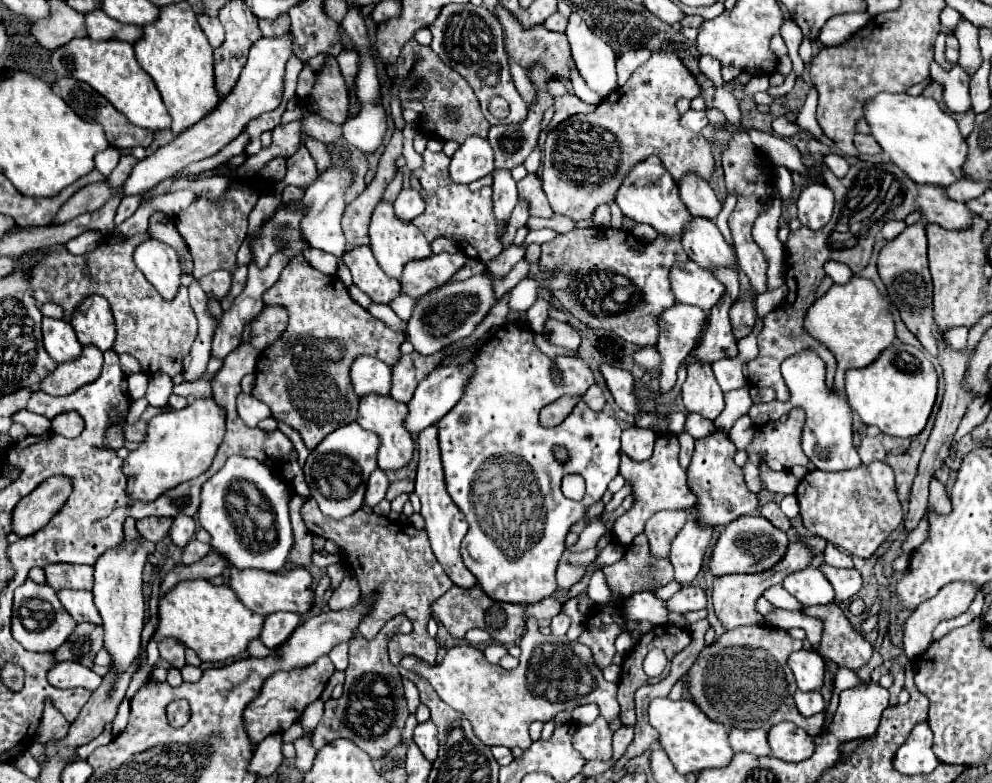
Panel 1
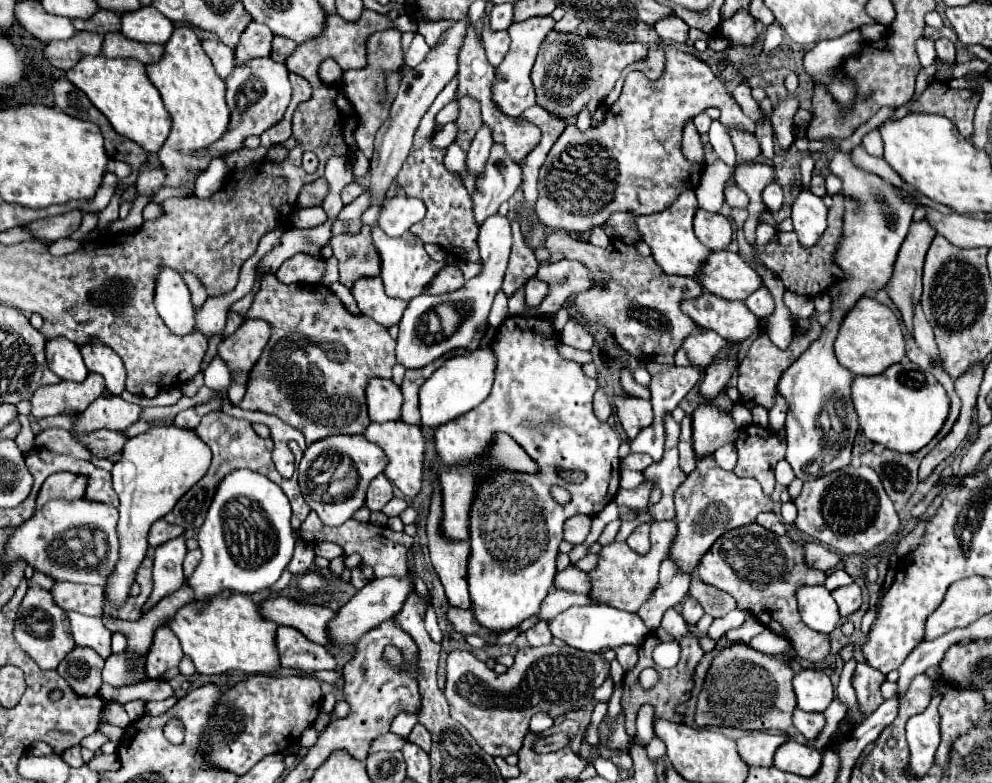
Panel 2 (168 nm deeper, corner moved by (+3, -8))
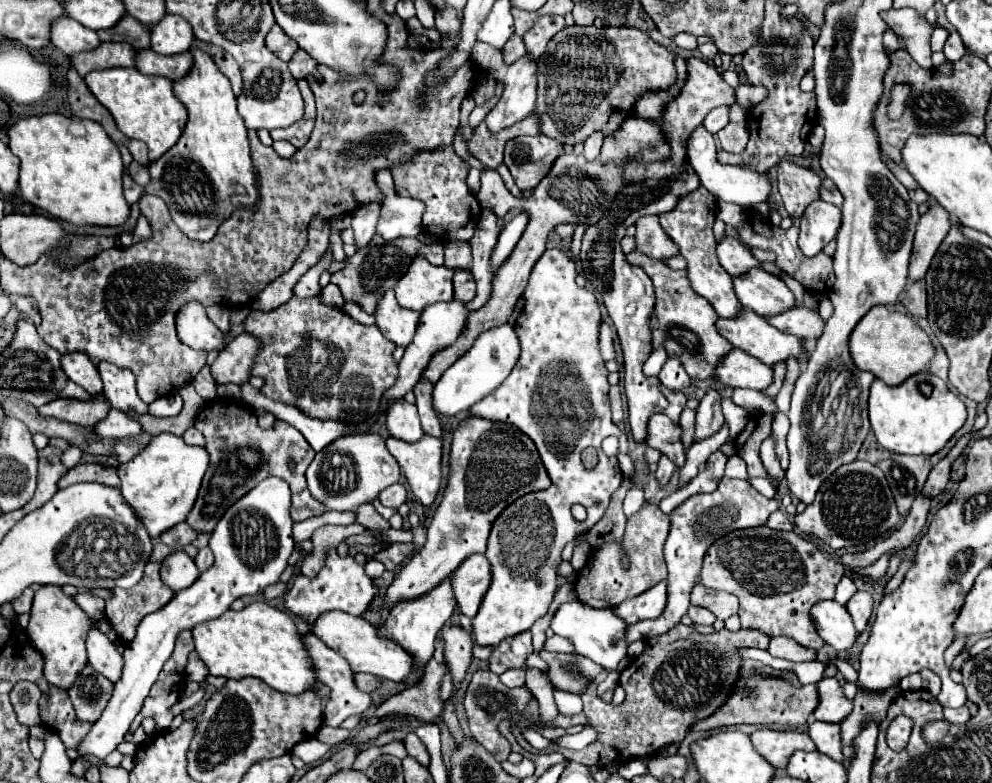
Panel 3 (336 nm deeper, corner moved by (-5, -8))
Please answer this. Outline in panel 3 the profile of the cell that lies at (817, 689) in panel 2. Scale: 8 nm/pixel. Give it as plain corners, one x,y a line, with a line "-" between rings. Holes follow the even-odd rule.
823,678
817,682
819,690
819,706
813,712
817,720
841,724
853,710
853,702
845,698
843,686
837,682
837,678

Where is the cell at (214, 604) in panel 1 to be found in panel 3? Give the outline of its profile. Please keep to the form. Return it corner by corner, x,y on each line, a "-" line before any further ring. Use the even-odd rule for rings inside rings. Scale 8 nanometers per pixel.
259,600
243,610
227,610
211,622
193,628
195,650
207,664
209,674
223,678
259,678
267,686
285,694
303,694
317,690
317,676
313,672
311,656
305,650
303,634
283,610

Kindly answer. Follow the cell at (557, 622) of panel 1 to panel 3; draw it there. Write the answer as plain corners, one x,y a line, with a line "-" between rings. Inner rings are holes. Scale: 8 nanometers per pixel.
567,602
561,604
551,620
551,630
559,636
571,638
575,642
575,648
579,654
591,658
595,664
603,666
603,670
611,672
617,670
619,662
627,656
627,644
623,642
627,624
623,624
621,618
615,618
611,610
595,610
591,606
583,606
581,602

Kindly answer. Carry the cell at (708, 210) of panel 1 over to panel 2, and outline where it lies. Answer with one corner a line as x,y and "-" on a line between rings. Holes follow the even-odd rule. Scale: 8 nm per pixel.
703,208
697,210
693,218
695,234
697,238
709,248
709,250
725,250
725,246
731,242
731,222
723,214
707,212

